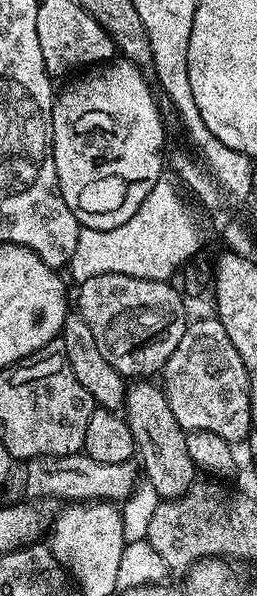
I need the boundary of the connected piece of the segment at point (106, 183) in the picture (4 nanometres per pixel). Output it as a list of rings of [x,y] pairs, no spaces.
[[[119,57],[84,70],[78,77],[70,80],[72,83],[63,92],[55,95],[51,114],[51,144],[57,181],[65,197],[65,205],[69,205],[83,227],[117,229],[117,225],[125,225],[125,221],[129,221],[129,217],[133,217],[133,213],[141,209],[141,201],[149,197],[153,185],[164,174],[165,119],[159,113],[159,103],[151,92],[147,79],[148,76],[139,68]]]

